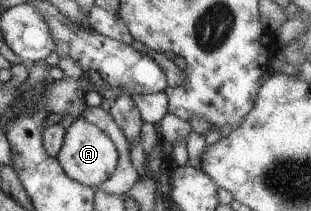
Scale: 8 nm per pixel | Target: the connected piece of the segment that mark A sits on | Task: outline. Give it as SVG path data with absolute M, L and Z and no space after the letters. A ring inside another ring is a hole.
M80 117L65 130L63 143L56 158L62 170L72 180L94 189L100 187L116 170L119 152L115 142L105 132Z

